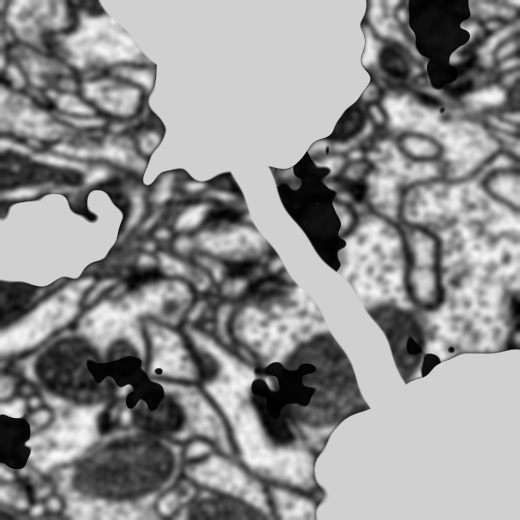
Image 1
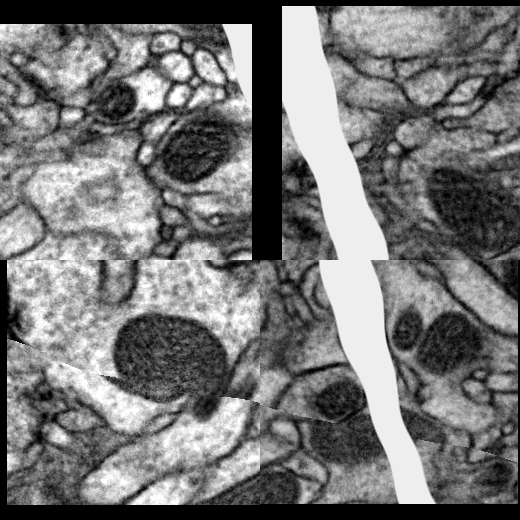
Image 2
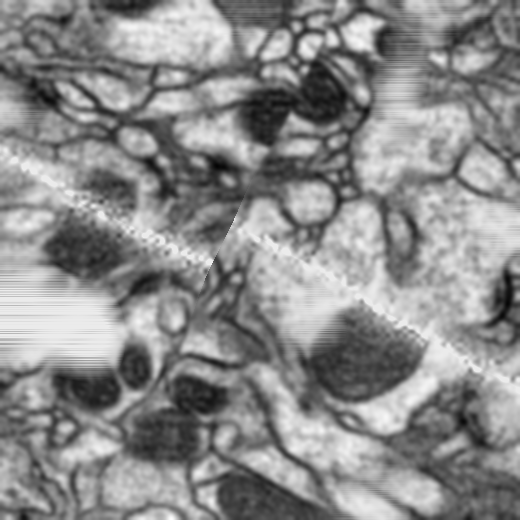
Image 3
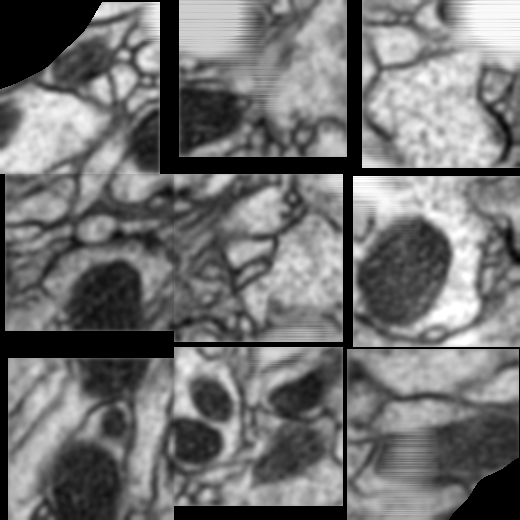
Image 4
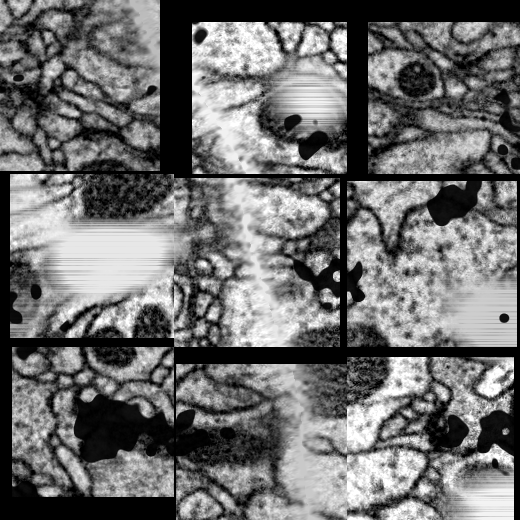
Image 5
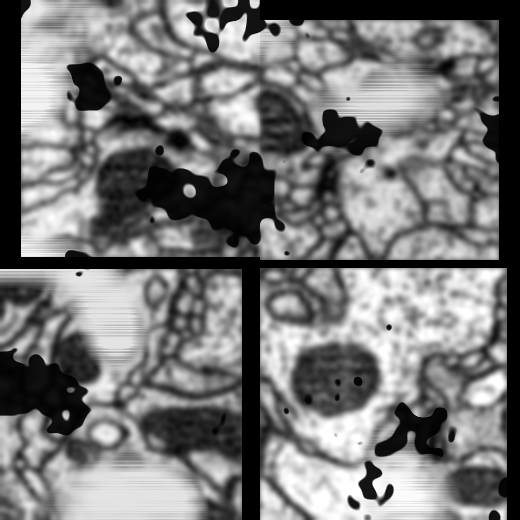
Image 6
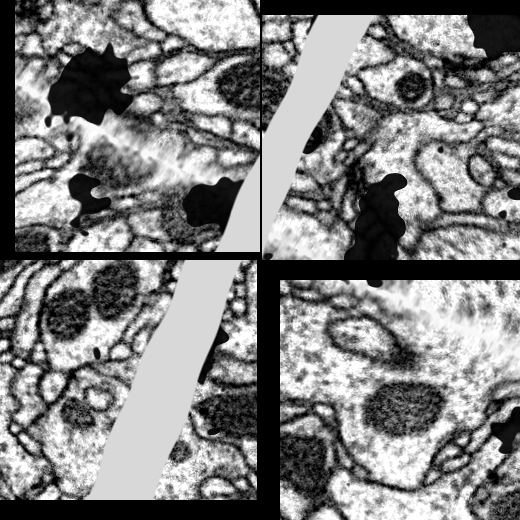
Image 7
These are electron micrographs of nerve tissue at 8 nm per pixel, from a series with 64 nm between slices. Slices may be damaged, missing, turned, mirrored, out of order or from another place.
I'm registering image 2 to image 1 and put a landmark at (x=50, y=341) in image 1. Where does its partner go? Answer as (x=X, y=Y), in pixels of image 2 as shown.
(x=471, y=316)

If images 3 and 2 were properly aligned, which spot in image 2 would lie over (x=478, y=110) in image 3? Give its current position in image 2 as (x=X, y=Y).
(x=28, y=168)

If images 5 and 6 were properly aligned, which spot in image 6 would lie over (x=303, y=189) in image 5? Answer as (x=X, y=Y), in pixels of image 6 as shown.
(x=292, y=216)

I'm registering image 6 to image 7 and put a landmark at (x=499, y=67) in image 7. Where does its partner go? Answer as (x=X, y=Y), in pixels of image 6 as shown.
(x=464, y=70)

